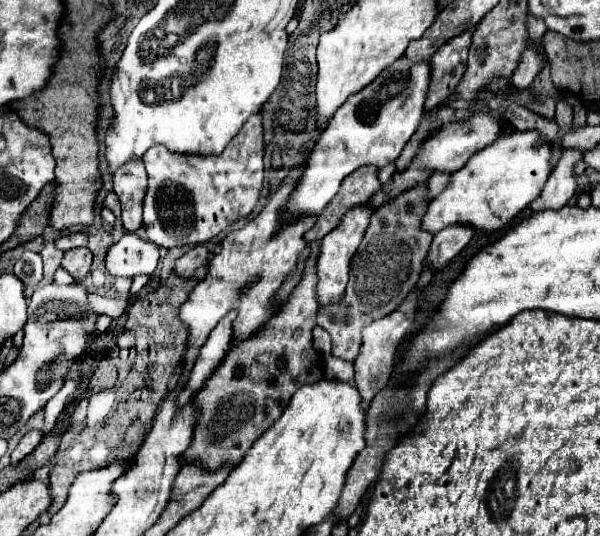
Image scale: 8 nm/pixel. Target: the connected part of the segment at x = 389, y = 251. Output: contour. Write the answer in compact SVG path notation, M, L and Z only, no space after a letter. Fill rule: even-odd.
M427 184L403 192L393 202L381 206L369 222L369 228L351 260L349 284L341 304L321 306L317 312L317 324L329 332L333 342L333 356L353 362L359 352L361 324L373 322L395 310L417 284L423 260L429 252L433 236L421 230L421 218L427 210L425 202Z

